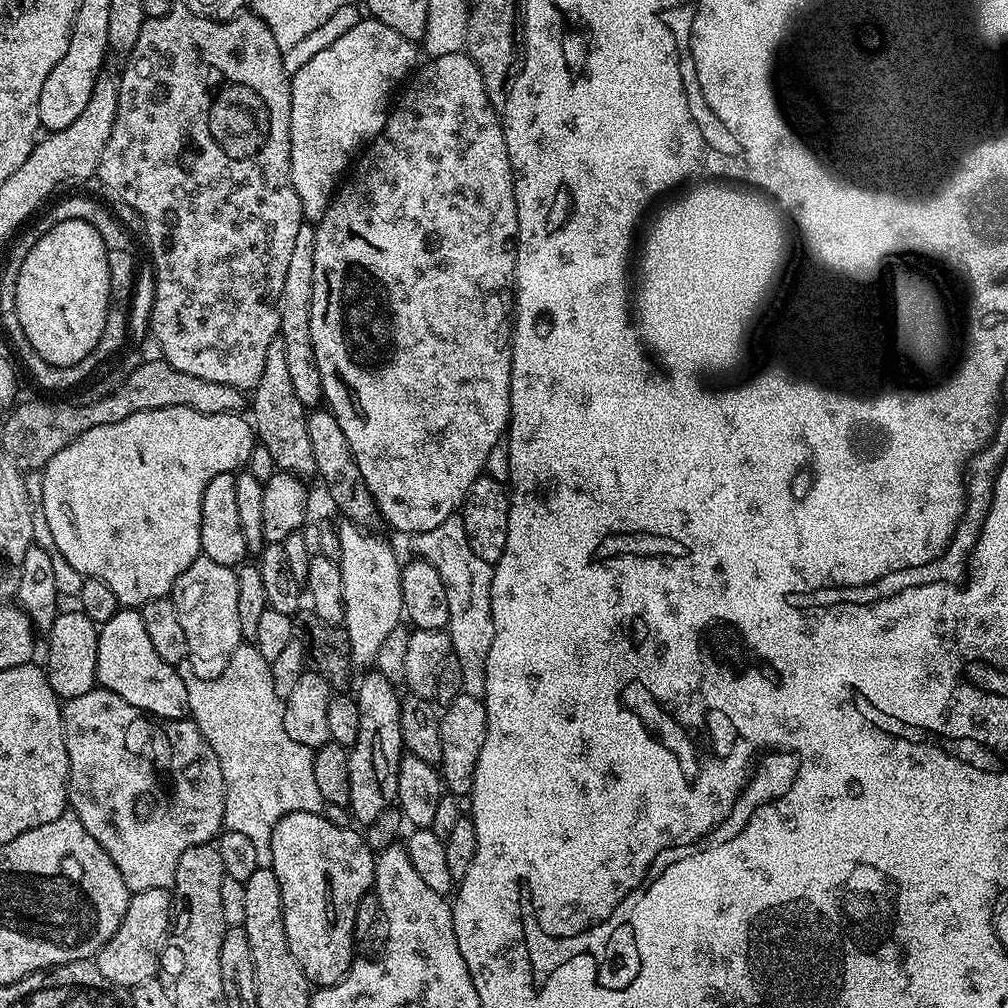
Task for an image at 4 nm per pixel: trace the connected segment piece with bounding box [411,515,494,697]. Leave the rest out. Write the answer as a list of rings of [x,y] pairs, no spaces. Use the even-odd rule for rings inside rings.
[[[454,515],[442,526],[434,530],[417,532],[411,537],[416,547],[415,555],[430,562],[438,570],[446,586],[446,602],[450,606],[447,633],[452,637],[452,652],[462,666],[463,691],[469,696],[483,697],[486,678],[486,658],[490,654],[490,642],[494,642],[494,622],[492,621],[492,570],[493,565],[482,562],[466,538],[464,522]]]

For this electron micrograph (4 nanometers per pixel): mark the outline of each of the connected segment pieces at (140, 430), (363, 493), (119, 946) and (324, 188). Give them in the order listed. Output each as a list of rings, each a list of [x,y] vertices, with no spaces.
[[[179,404],[178,406],[170,406],[169,408],[148,408],[145,412],[136,412],[130,417],[124,418],[122,421],[114,422],[108,425],[94,426],[92,429],[87,429],[75,440],[69,442],[64,449],[58,450],[51,458],[49,458],[47,464],[42,468],[42,474],[44,477],[40,480],[40,504],[38,500],[38,508],[44,511],[44,524],[48,527],[48,532],[52,535],[51,547],[73,568],[76,572],[81,572],[79,575],[84,578],[99,578],[102,582],[106,582],[106,586],[110,586],[110,590],[114,590],[117,601],[124,606],[142,606],[147,600],[163,600],[172,591],[172,587],[176,585],[176,580],[186,570],[186,566],[190,566],[196,561],[196,557],[201,555],[200,550],[200,519],[202,518],[202,494],[206,490],[206,486],[210,482],[210,478],[214,478],[218,474],[226,474],[227,472],[235,473],[237,470],[243,469],[247,465],[250,454],[254,447],[254,428],[247,419],[243,420],[243,415],[233,414],[227,412],[226,414],[202,414],[198,410],[194,410],[190,406]]]
[[[324,406],[309,411],[307,417],[306,434],[310,434],[310,450],[316,463],[316,472],[324,479],[329,498],[340,507],[339,515],[365,529],[375,529],[375,524],[379,525],[382,517],[362,478],[362,470],[358,470],[358,462],[346,442],[346,434],[342,434],[342,426],[338,426],[338,418],[334,418],[334,414]]]
[[[167,888],[132,892],[128,909],[114,934],[94,957],[96,969],[102,978],[110,978],[112,984],[130,990],[138,982],[146,982],[157,975],[160,966],[160,947],[169,934],[174,915],[174,896]]]
[[[362,18],[346,34],[342,34],[338,42],[326,46],[326,50],[319,54],[314,54],[314,58],[310,58],[302,70],[291,76],[292,105],[288,123],[290,172],[305,221],[319,222],[324,217],[337,187],[336,179],[343,174],[352,151],[359,144],[367,145],[383,133],[386,113],[390,108],[388,95],[395,90],[396,83],[404,75],[407,77],[417,67],[416,48],[413,41],[402,38],[402,34],[390,30],[390,26],[371,18]]]

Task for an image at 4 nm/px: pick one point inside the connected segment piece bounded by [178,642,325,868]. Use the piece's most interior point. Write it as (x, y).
(267, 775)

